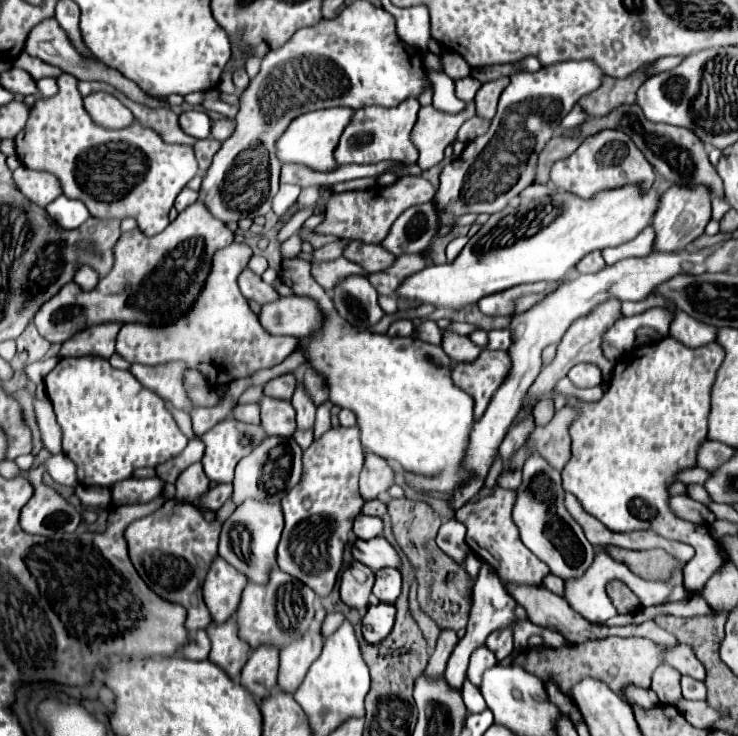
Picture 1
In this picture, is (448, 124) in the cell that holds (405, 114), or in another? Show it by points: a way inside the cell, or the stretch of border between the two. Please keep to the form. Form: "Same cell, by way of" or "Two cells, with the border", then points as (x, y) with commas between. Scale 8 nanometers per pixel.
Two cells, with the border (416, 164), (418, 161), (418, 151), (411, 141), (410, 134), (417, 122), (420, 107)

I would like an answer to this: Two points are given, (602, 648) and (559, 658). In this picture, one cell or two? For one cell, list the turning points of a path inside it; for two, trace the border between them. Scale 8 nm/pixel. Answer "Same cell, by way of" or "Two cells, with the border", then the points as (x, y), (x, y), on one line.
Same cell, by way of (601, 655)

